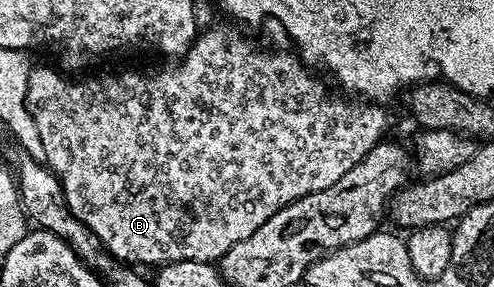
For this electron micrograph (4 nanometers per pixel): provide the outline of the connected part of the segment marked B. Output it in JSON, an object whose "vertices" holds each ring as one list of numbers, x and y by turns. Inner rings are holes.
{"vertices":[[217,24,214,28,209,28,200,33,197,39,193,41,192,46,187,50,185,56,180,57,176,61,174,68,161,68,158,72,121,72,118,76,93,76,90,80,77,80,72,84,65,75,62,74,56,67,53,68,37,68,34,67,29,73,29,81,27,82,26,106,29,108,30,114,35,120,36,129,43,142,43,150,46,151,44,163,53,169,53,173,61,180,61,190,65,198,65,204,69,207,69,213,79,222,83,222,88,228,100,238,101,243,105,245,105,249,119,261,122,261,130,266,142,266,141,264,153,264,152,266,160,266,168,264,171,260,194,260,195,262,217,262,220,261,223,254,227,254,227,250,231,250,231,246,235,246,235,242,239,242,243,238,251,238,251,234,255,234,255,230,259,230,259,226,263,226,263,222,267,222,267,218,271,218,271,214,275,214,279,210,283,210,283,206,287,206,291,202,295,202,299,198,303,198,307,194,315,194,319,190,327,190,327,186,335,186,335,182,339,182,339,178,343,178,343,174,347,174,347,170,351,170,351,166,355,166,363,157,368,154,375,145,382,143,386,139,385,127,388,126,389,120,385,117,385,112,380,103,377,102,354,102,352,99,341,96,328,96,325,93,325,84,321,80,316,80,314,73,310,71,304,60,296,51,293,52,264,52,261,48,249,48,249,40,245,36,240,36,233,28,228,28,225,24]]}

